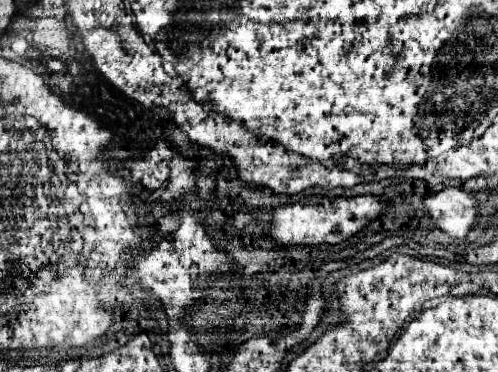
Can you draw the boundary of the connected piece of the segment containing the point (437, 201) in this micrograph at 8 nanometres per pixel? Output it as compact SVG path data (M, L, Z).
M445 187L423 197L423 207L429 219L449 237L463 239L475 223L475 201L459 187Z

